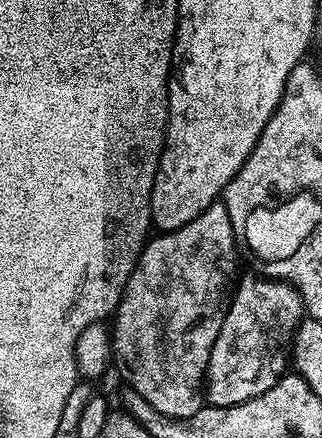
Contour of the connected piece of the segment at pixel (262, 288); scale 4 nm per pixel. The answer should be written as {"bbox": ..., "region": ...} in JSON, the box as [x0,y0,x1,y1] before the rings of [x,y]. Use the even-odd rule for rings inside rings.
{"bbox":[203,273,306,407],"region":[[[249,273],[249,276],[239,283],[232,292],[223,329],[219,329],[219,337],[215,337],[209,367],[205,370],[203,395],[214,407],[230,407],[239,405],[251,397],[259,397],[259,393],[267,393],[267,389],[271,389],[281,380],[291,363],[291,340],[306,314],[301,294],[289,283],[282,283],[279,279],[258,277],[253,273]]]}

